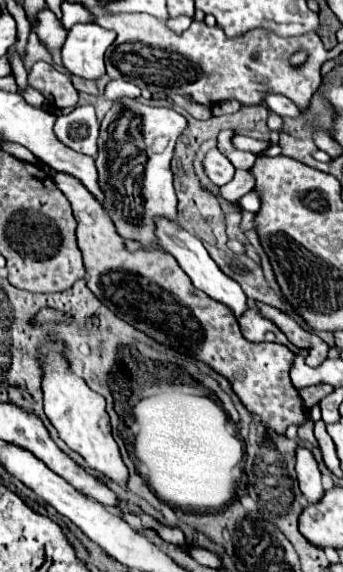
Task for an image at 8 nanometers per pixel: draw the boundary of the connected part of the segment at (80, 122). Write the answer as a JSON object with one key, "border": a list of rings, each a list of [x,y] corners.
{"border":[[[77,106],[71,114],[61,114],[53,126],[55,136],[75,152],[97,156],[99,120],[95,118],[93,106]]]}

